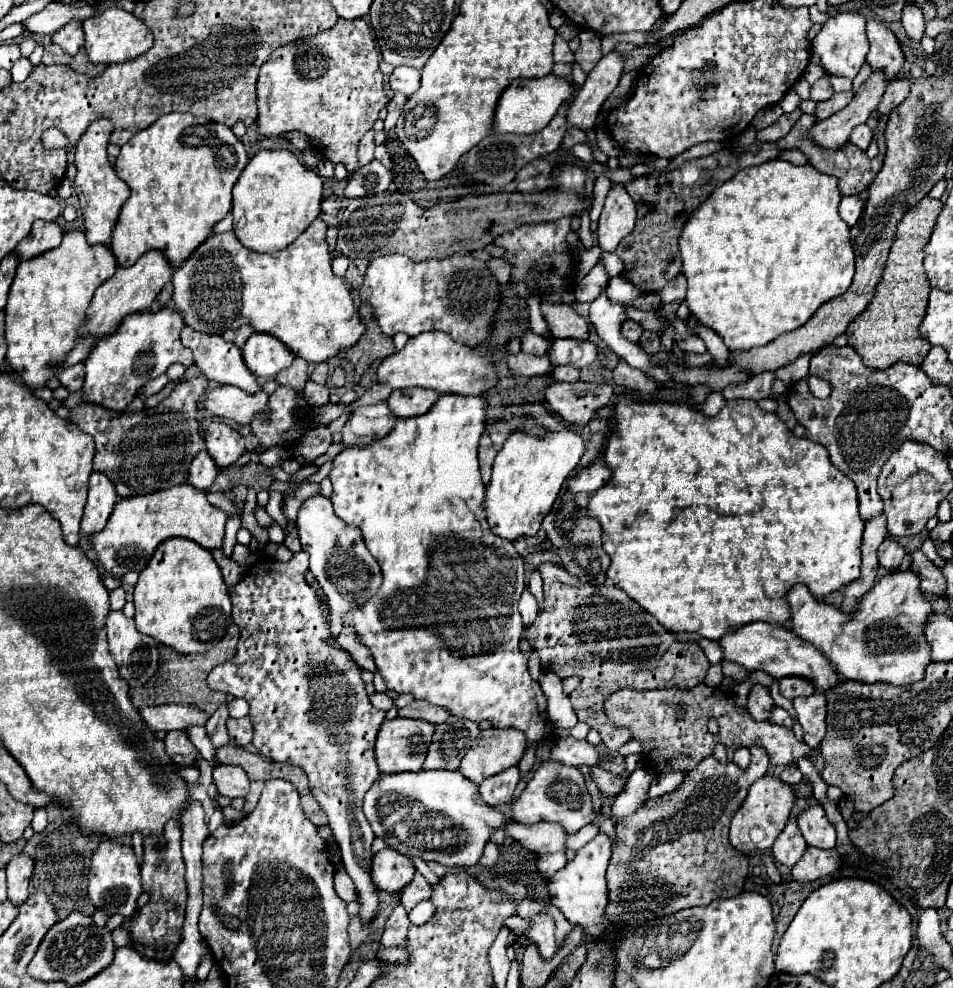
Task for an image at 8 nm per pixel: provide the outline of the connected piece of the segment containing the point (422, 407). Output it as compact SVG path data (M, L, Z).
M412 387L412 389L396 389L388 397L388 405L394 411L394 415L408 419L408 417L418 417L424 415L436 401L440 393L422 389L422 387Z

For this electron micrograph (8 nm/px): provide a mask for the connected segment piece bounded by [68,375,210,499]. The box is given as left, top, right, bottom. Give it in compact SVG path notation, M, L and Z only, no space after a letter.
M204 375L180 381L174 391L156 407L116 413L102 405L82 403L70 411L70 421L82 431L90 433L96 441L96 463L94 471L104 473L112 479L116 495L120 499L154 493L158 489L168 489L172 485L184 483L188 477L188 465L204 449L204 439L200 435L198 409L204 399L208 379Z

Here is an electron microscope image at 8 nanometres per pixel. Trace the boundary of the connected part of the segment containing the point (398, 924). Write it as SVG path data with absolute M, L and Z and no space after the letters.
M398 905L392 911L392 915L388 917L388 921L386 921L386 929L384 929L382 937L380 937L380 943L384 947L402 947L402 945L406 945L408 929L410 929L408 913L404 911L402 905Z

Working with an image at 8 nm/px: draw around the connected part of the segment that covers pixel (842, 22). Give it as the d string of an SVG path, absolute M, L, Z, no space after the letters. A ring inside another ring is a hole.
M840 13L836 17L830 17L822 25L816 39L812 41L812 51L814 55L822 59L822 65L826 67L826 71L830 75L850 77L850 79L854 79L860 67L864 65L868 49L870 47L868 47L868 37L866 37L866 19L858 13Z

